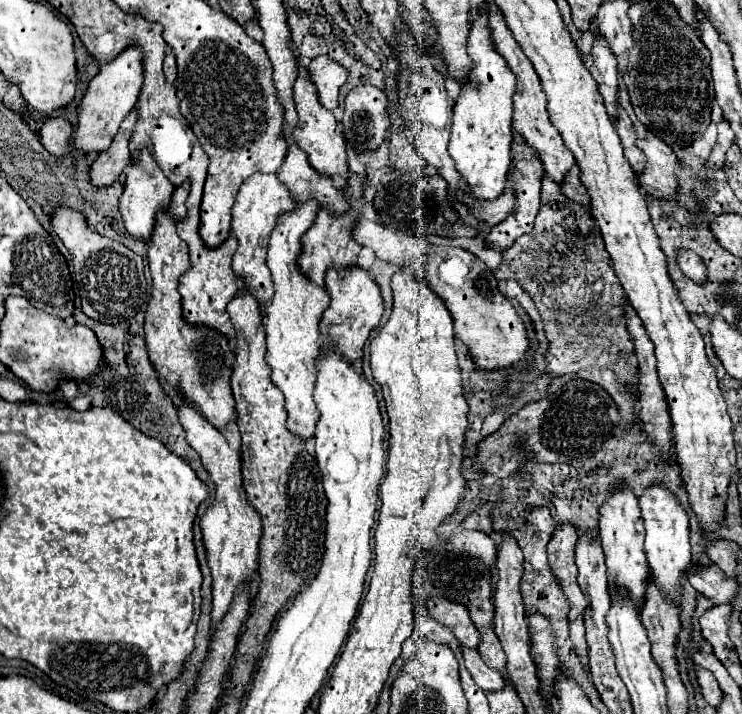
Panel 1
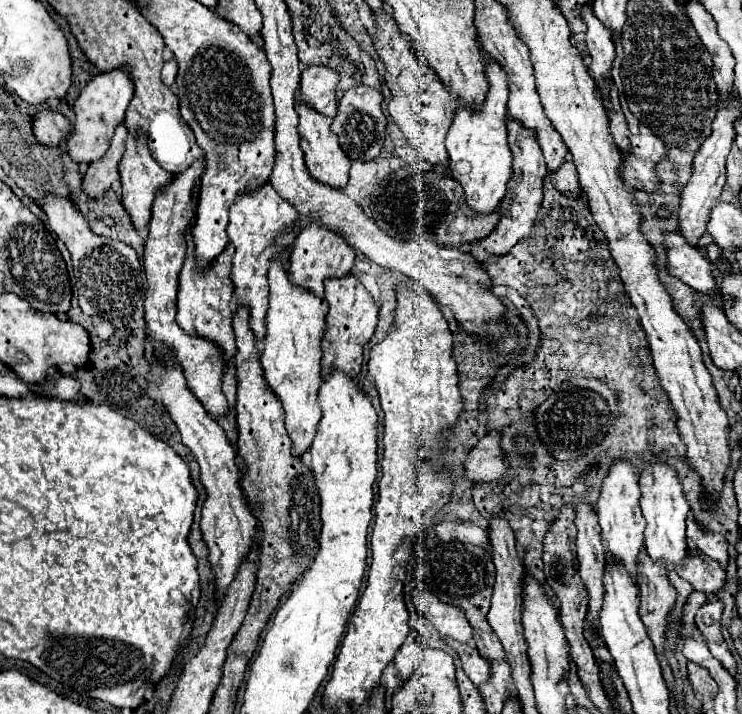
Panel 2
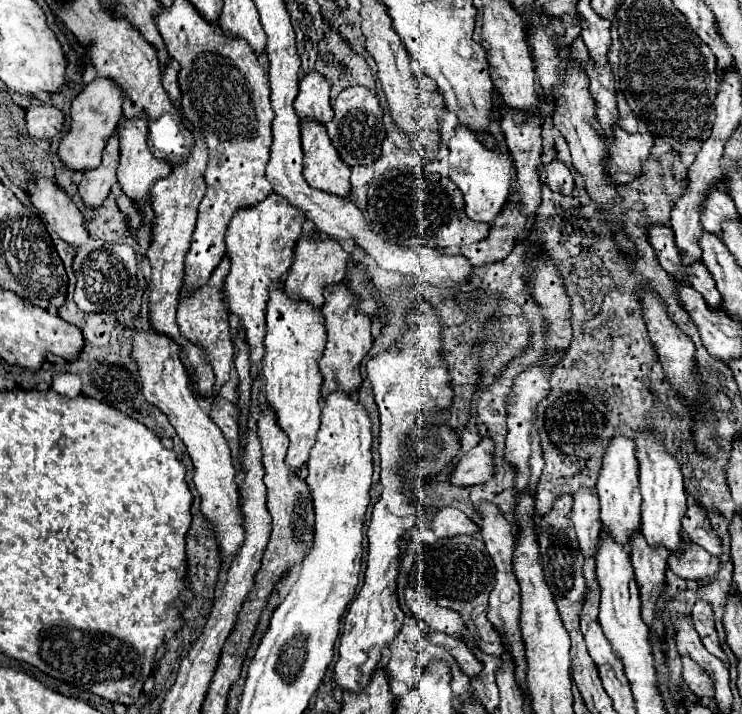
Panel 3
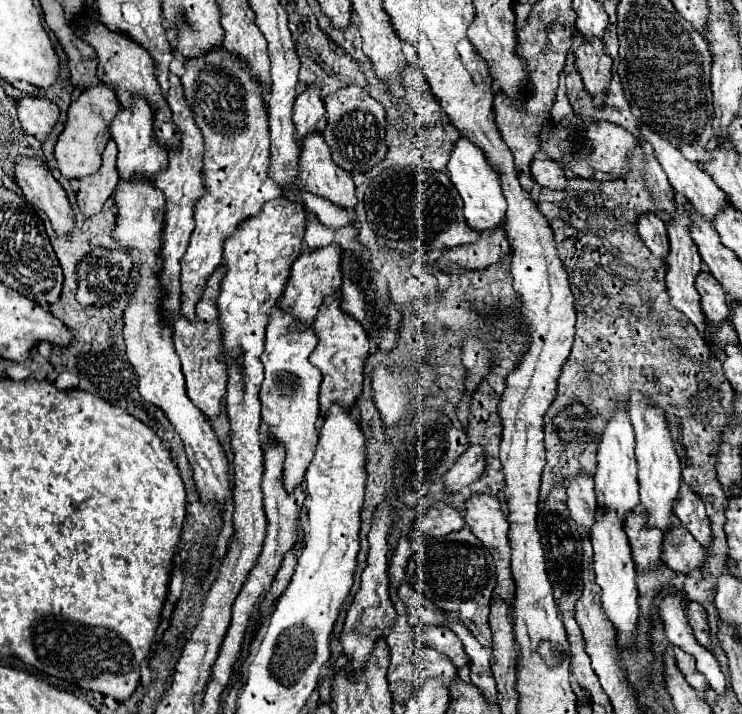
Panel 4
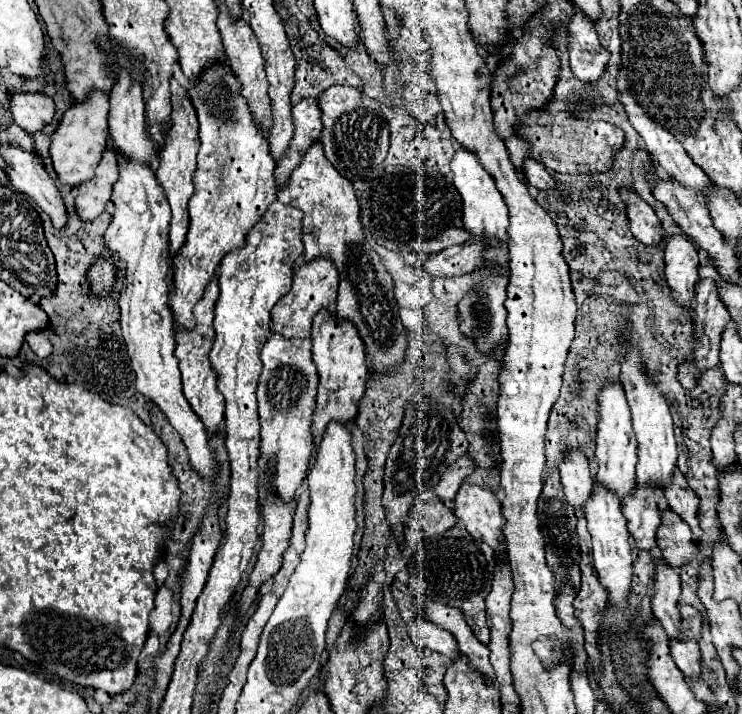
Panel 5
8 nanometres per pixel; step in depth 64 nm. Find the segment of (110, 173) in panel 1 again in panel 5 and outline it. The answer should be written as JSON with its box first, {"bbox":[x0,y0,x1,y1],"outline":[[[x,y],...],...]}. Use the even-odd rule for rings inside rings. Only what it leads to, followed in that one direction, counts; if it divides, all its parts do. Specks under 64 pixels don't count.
{"bbox":[76,146,118,220],"outline":[[[110,146],[96,168],[96,176],[78,186],[76,212],[82,220],[94,220],[106,208],[114,182],[118,180],[118,160],[116,150]]]}

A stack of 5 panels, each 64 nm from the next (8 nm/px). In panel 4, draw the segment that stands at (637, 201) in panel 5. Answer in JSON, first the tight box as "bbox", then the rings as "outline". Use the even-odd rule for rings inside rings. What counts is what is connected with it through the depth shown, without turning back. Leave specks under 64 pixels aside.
{"bbox":[638,214,668,260],"outline":[[[648,214],[648,216],[640,216],[638,230],[640,230],[640,238],[648,246],[648,250],[654,256],[666,260],[668,258],[668,232],[666,232],[666,224],[660,218],[656,218],[654,214]]]}

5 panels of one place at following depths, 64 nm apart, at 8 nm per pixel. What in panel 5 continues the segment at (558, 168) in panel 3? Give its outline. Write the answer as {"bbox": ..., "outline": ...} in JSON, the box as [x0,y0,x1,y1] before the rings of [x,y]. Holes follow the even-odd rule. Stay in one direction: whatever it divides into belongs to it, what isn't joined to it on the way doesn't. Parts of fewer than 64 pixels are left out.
{"bbox":[524,156,556,190],"outline":[[[530,156],[524,160],[524,178],[538,190],[550,190],[556,186],[554,176],[542,164],[536,164],[536,160],[532,160]]]}

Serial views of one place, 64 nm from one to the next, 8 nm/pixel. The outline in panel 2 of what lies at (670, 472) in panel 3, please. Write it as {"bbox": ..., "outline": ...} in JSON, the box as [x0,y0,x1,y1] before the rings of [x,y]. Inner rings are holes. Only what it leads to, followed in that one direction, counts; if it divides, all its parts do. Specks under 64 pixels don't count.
{"bbox":[640,464,690,568],"outline":[[[650,464],[642,470],[640,490],[642,490],[640,508],[646,518],[646,530],[644,530],[646,552],[652,560],[656,562],[660,560],[666,564],[666,568],[674,568],[676,564],[682,564],[682,560],[688,556],[686,516],[690,512],[680,482],[676,478],[676,472],[666,464]]]}

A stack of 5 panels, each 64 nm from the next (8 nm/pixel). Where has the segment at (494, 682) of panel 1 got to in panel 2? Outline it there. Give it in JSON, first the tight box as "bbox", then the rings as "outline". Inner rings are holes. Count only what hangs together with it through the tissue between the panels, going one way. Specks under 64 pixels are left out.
{"bbox":[444,638,490,686],"outline":[[[444,638],[458,654],[460,654],[460,660],[462,660],[462,668],[466,672],[466,676],[478,686],[478,684],[484,684],[490,680],[490,664],[476,652],[474,646],[468,646],[468,644],[462,644],[462,642],[456,642],[452,638]]]}

